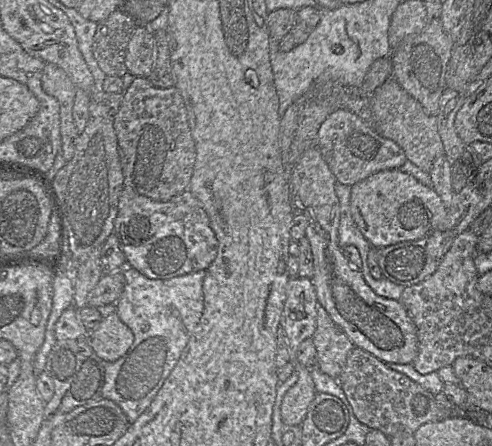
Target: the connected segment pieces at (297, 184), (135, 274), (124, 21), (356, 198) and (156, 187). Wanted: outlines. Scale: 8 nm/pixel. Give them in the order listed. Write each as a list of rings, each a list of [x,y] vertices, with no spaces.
[[[311,147],[287,171],[289,199],[293,215],[303,215],[307,220],[305,236],[308,238],[313,255],[312,283],[317,301],[324,307],[330,318],[343,330],[355,347],[361,348],[384,363],[412,364],[419,352],[416,326],[404,305],[397,300],[377,295],[366,283],[362,273],[354,268],[339,246],[338,227],[340,208],[335,194],[335,178],[319,149]]]
[[[123,267],[125,285],[115,304],[100,306],[103,318],[116,311],[120,320],[134,335],[127,352],[114,362],[103,362],[105,369],[101,398],[115,402],[130,424],[149,407],[155,395],[177,364],[182,351],[203,312],[203,279],[206,270],[199,270],[170,279],[150,279],[138,270]]]
[[[121,9],[97,23],[93,55],[105,75],[121,78],[127,72],[126,48],[137,24],[139,23]]]
[[[398,169],[376,172],[351,186],[350,212],[363,236],[375,248],[419,240],[445,219],[447,207],[436,192]]]
[[[136,77],[123,91],[113,126],[125,186],[158,202],[188,191],[195,162],[195,143],[183,99],[175,87],[157,88],[147,78]]]

